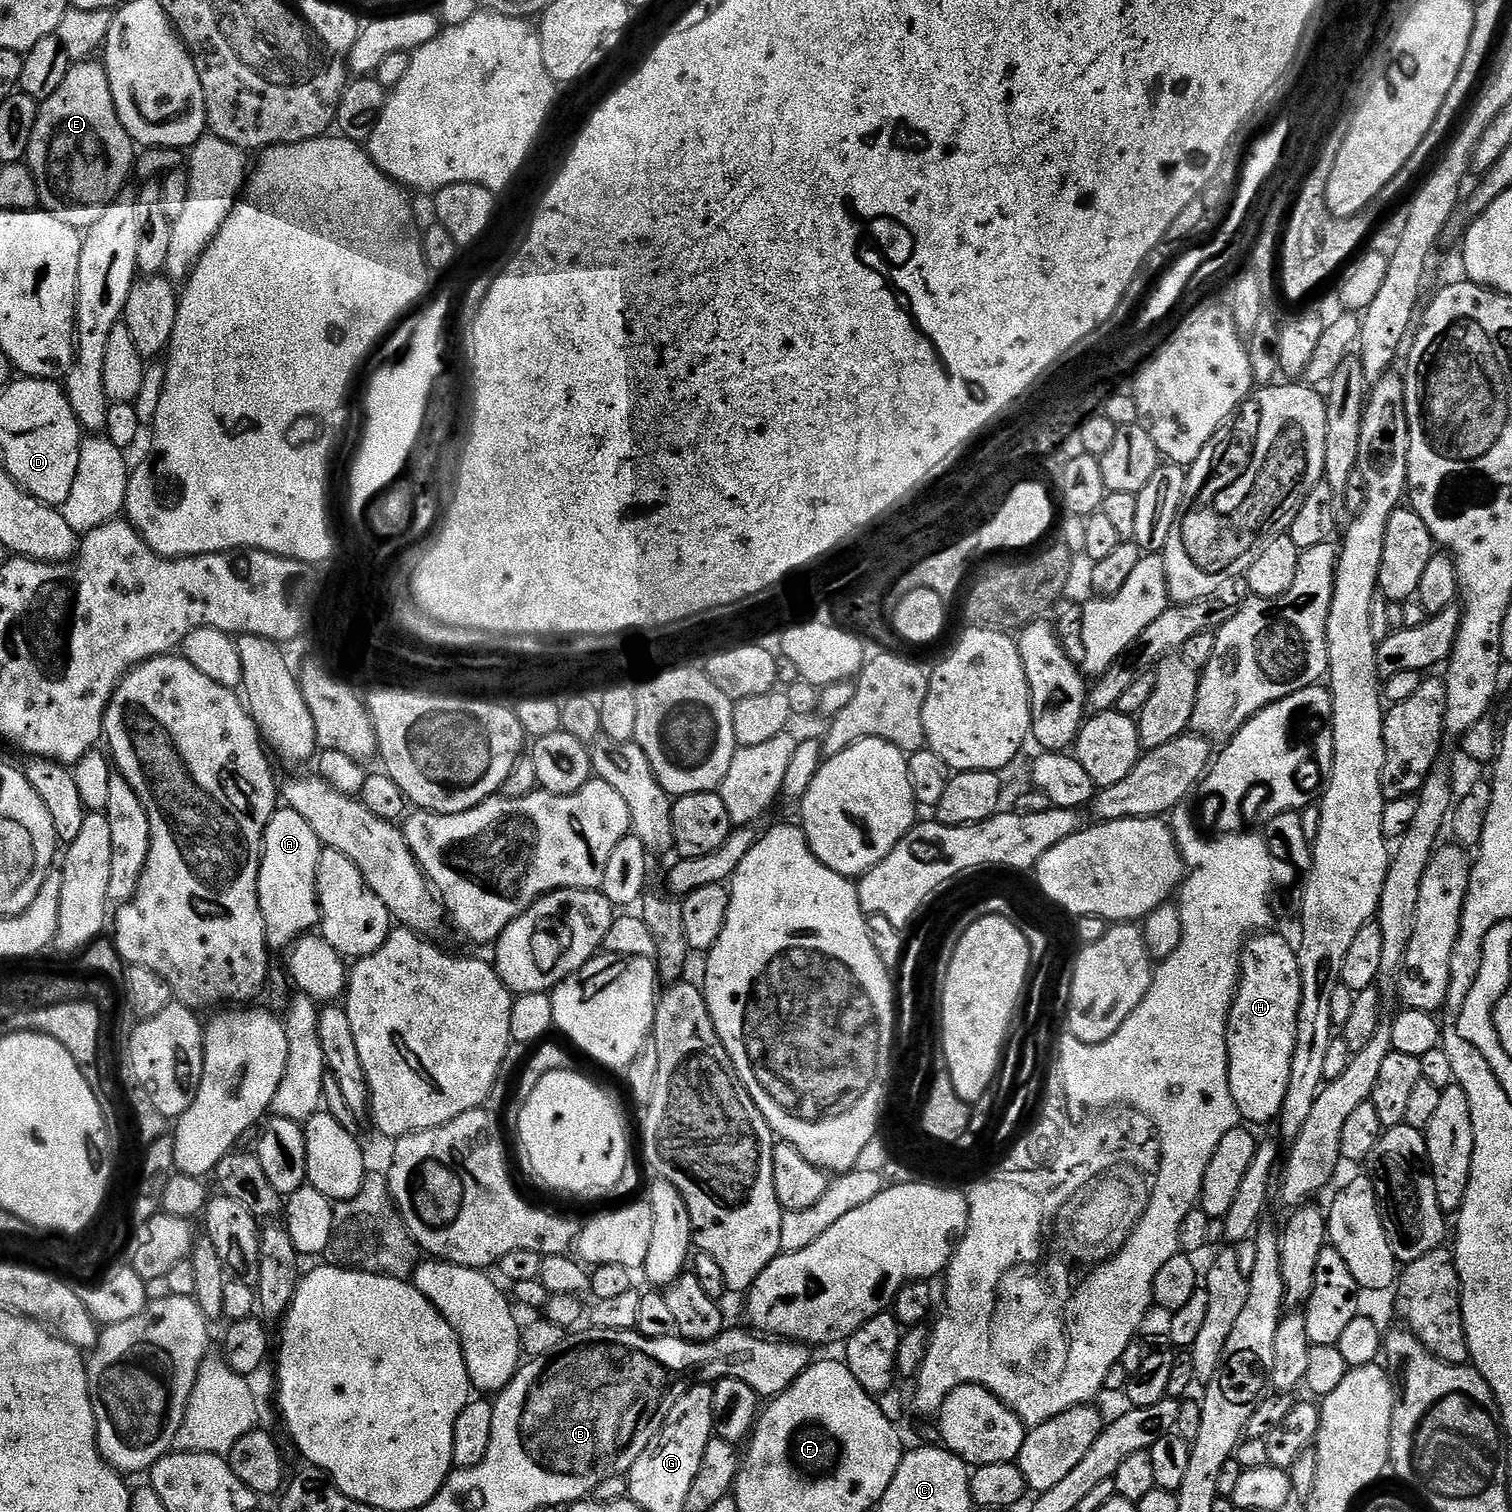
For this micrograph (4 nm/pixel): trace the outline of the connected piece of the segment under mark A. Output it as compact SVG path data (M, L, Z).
M277 807L264 827L264 850L260 853L258 902L264 919L269 949L291 949L302 936L309 935L320 922L320 898L316 895L316 871L322 845L298 810Z

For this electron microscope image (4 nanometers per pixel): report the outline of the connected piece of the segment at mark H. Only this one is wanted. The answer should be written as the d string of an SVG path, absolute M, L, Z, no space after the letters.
M1257 934L1240 953L1240 983L1232 1009L1228 1015L1228 1081L1230 1094L1234 1094L1234 1106L1239 1119L1252 1124L1268 1124L1279 1117L1282 1102L1286 1102L1286 1090L1290 1086L1290 1062L1294 1058L1294 1042L1298 1030L1298 1010L1302 982L1300 981L1300 957L1280 936Z

